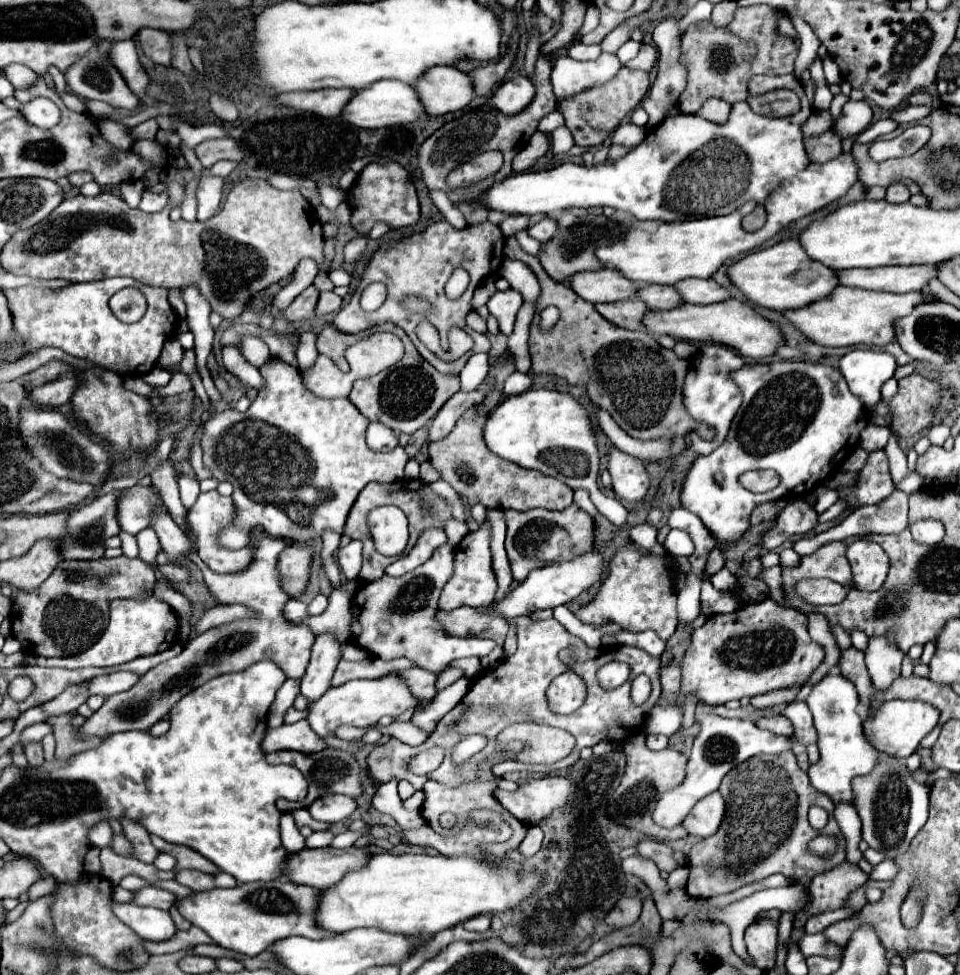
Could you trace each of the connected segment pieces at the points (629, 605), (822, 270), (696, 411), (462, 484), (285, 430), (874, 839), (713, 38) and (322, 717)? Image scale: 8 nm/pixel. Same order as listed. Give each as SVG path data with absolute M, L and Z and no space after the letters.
M633 543L627 547L621 547L611 565L609 565L609 575L601 583L599 593L595 599L581 607L575 615L583 623L607 623L615 621L619 623L625 631L655 631L663 641L669 641L669 637L675 633L677 627L677 595L673 595L673 573L675 565L671 557L657 557L657 555L641 555Z
M787 239L769 249L745 255L735 265L731 265L729 279L757 305L779 311L799 309L807 307L809 303L827 299L839 285L837 271L825 267L819 261L813 261L801 247L799 239Z
M715 343L701 345L695 357L689 361L689 369L685 375L685 385L683 385L683 407L693 419L705 421L717 431L717 437L713 441L703 441L697 433L689 433L689 447L695 451L695 455L707 455L725 441L731 427L731 419L735 417L743 399L742 394L735 389L735 383L729 381L729 371L741 369L743 365L745 361L735 351L723 345L715 345Z
M473 405L459 417L457 427L445 439L429 443L429 461L435 469L439 469L441 479L447 481L457 493L467 495L471 503L479 501L491 509L527 511L527 509L543 507L543 509L559 511L563 507L569 507L573 501L571 487L567 487L539 471L523 469L517 463L505 461L485 445L481 433L483 433L487 419L489 419L489 415L479 415Z
M269 359L259 371L267 383L259 389L257 399L245 413L225 409L209 415L203 423L203 465L213 471L217 481L229 481L234 487L235 527L223 531L221 543L225 547L243 547L247 543L247 529L255 525L263 525L271 535L287 535L299 543L321 537L325 529L343 533L349 509L361 489L371 481L393 483L395 479L403 479L407 453L403 447L395 447L387 453L371 451L365 443L369 419L361 415L349 399L319 399L311 395L303 387L297 367L281 359Z
M881 753L871 773L853 779L853 803L863 823L861 837L871 849L895 859L909 849L911 839L929 817L929 787L913 779L903 759Z
M767 5L739 7L735 19L727 27L711 27L705 23L691 25L687 29L687 53L683 53L687 89L679 99L679 107L683 113L695 113L709 97L719 97L727 103L749 99L747 83L753 75L793 73L795 57L795 41L777 31L777 17Z
M385 675L381 679L355 679L341 687L327 689L327 693L311 703L307 721L311 729L319 737L333 735L339 725L353 725L353 727L367 727L377 723L381 717L399 717L407 709L415 709L421 701L409 691L407 683L399 675Z

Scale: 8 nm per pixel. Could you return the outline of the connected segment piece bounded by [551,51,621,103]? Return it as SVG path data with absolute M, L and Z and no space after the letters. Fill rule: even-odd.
M559 51L551 71L551 85L555 91L557 103L585 89L605 85L617 75L619 69L621 69L621 63L617 55L603 53L597 61L575 61L563 51Z

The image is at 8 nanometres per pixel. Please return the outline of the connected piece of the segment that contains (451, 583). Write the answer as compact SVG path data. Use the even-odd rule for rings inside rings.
M489 521L483 523L477 531L463 537L463 541L455 547L455 575L447 581L447 587L443 589L443 595L439 599L439 609L453 611L457 607L469 605L469 607L487 607L495 599L497 581L491 567L491 525Z

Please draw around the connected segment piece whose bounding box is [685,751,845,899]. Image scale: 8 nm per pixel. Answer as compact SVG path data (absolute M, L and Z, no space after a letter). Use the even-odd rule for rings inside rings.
M791 751L787 753L779 753L779 755L755 755L751 759L747 759L745 763L739 763L737 767L733 767L725 777L723 777L723 785L719 787L719 793L723 793L727 811L723 817L721 827L717 829L715 835L701 839L699 843L693 845L693 849L689 851L689 881L687 881L687 895L693 899L709 899L715 895L723 895L723 893L731 893L743 885L761 881L773 873L783 873L789 883L801 883L803 887L811 885L811 879L819 873L831 871L835 869L839 863L843 863L845 859L845 837L833 817L833 809L835 805L831 803L831 799L827 795L821 795L819 791L815 791L809 783L809 775L805 771L799 769L795 755ZM811 805L819 805L829 813L829 823L817 831L809 825L807 821L807 809ZM817 835L835 835L839 839L839 849L831 859L821 859L817 855L811 855L807 851L807 843L811 839L815 839Z

